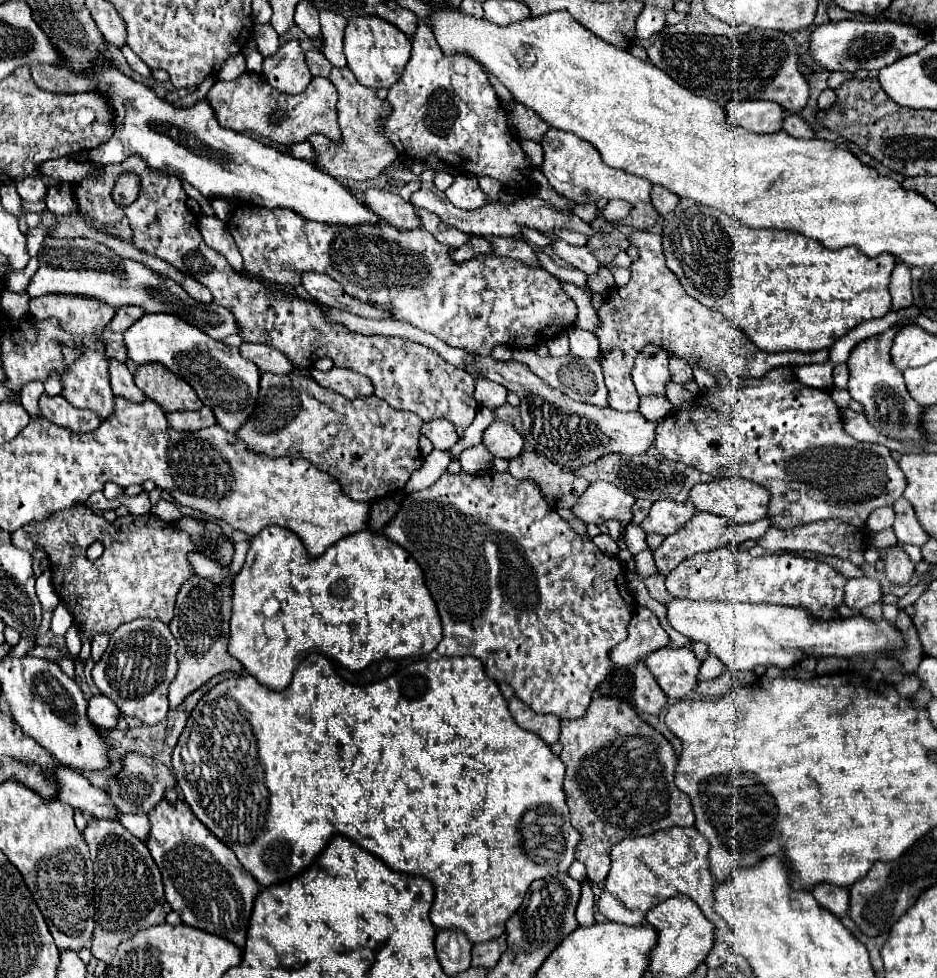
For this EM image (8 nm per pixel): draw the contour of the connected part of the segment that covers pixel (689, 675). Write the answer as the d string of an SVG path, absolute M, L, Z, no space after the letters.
M662 647L646 657L646 665L670 699L686 697L698 687L702 661L690 647Z

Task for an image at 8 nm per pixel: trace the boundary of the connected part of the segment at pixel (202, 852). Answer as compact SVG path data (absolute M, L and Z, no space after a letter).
M162 799L148 813L148 819L150 837L144 843L162 873L166 901L172 911L182 917L182 923L224 937L242 949L254 897L260 891L258 881L254 881L254 877L238 865L234 853L194 817L186 801L178 799L176 803L168 803Z

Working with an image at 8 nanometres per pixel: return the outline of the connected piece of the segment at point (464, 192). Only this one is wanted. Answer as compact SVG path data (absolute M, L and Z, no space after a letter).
M456 173L454 183L444 191L448 201L460 209L480 209L488 205L488 195L478 187L472 173Z

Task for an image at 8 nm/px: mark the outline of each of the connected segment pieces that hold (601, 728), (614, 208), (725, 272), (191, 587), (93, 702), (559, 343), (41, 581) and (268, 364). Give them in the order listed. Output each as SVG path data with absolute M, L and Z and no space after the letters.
M600 697L588 707L582 719L562 721L560 731L562 753L560 759L566 765L566 805L570 809L572 825L582 833L582 845L578 847L578 861L588 869L588 879L592 883L602 883L610 873L610 851L622 839L650 835L668 827L690 827L694 825L694 813L690 799L674 783L674 771L678 767L678 757L672 745L648 723L644 723L636 711L620 699Z
M611 200L603 209L604 218L611 222L626 218L631 210L630 203L622 200Z
M694 205L686 213L674 217L664 227L662 241L666 265L678 277L686 293L704 307L720 311L732 325L744 331L758 349L768 353L830 349L838 337L846 335L858 323L882 317L892 309L888 287L896 259L890 253L870 259L854 247L830 251L800 233L750 229L734 217L704 205Z
M192 575L186 579L186 583L180 587L174 607L174 619L170 621L170 631L178 641L178 677L170 685L170 709L178 707L190 693L194 693L198 687L202 687L212 677L232 671L240 675L244 671L242 663L228 655L228 635L230 635L230 615L232 615L232 581L234 577L226 577L220 585L214 585L210 579L204 579L200 575Z
M94 695L88 703L88 721L98 731L112 731L118 725L122 711L104 695Z
M560 333L546 343L549 350L550 357L562 357L562 355L568 355L570 353L570 347L568 347L568 335L566 333Z
M44 569L44 573L36 579L36 593L44 611L54 611L54 607L60 603L60 597L52 585L50 569Z
M242 343L240 345L240 355L248 361L252 361L262 373L278 373L278 375L288 375L294 369L290 369L290 361L278 349L270 349L266 345L256 345L256 343Z

